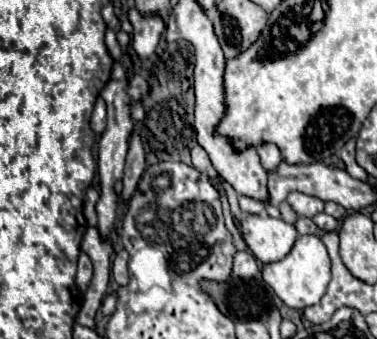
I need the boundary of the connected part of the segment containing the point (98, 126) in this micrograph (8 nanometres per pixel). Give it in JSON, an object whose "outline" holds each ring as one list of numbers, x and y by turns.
{"outline":[[102,97,96,99,96,107,94,107,94,113,92,113,90,125,96,133,102,133,106,129,106,105,104,105]]}

